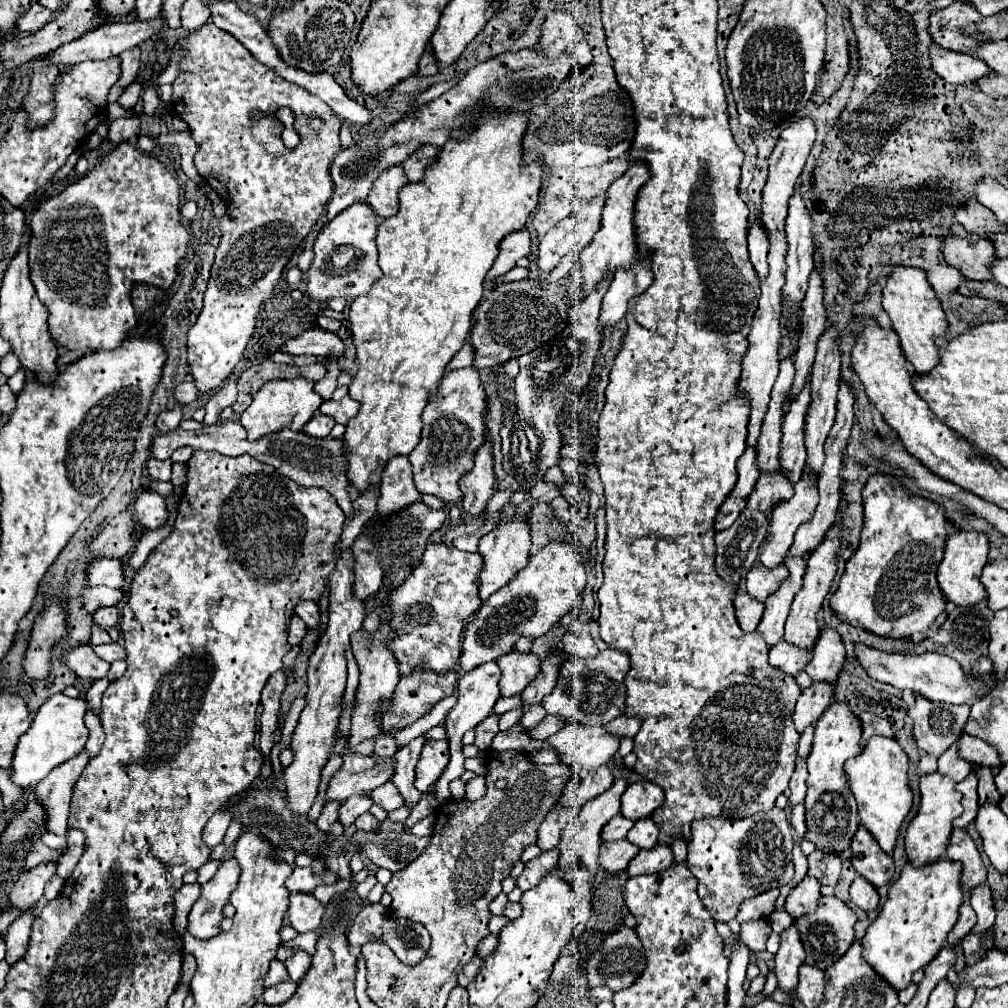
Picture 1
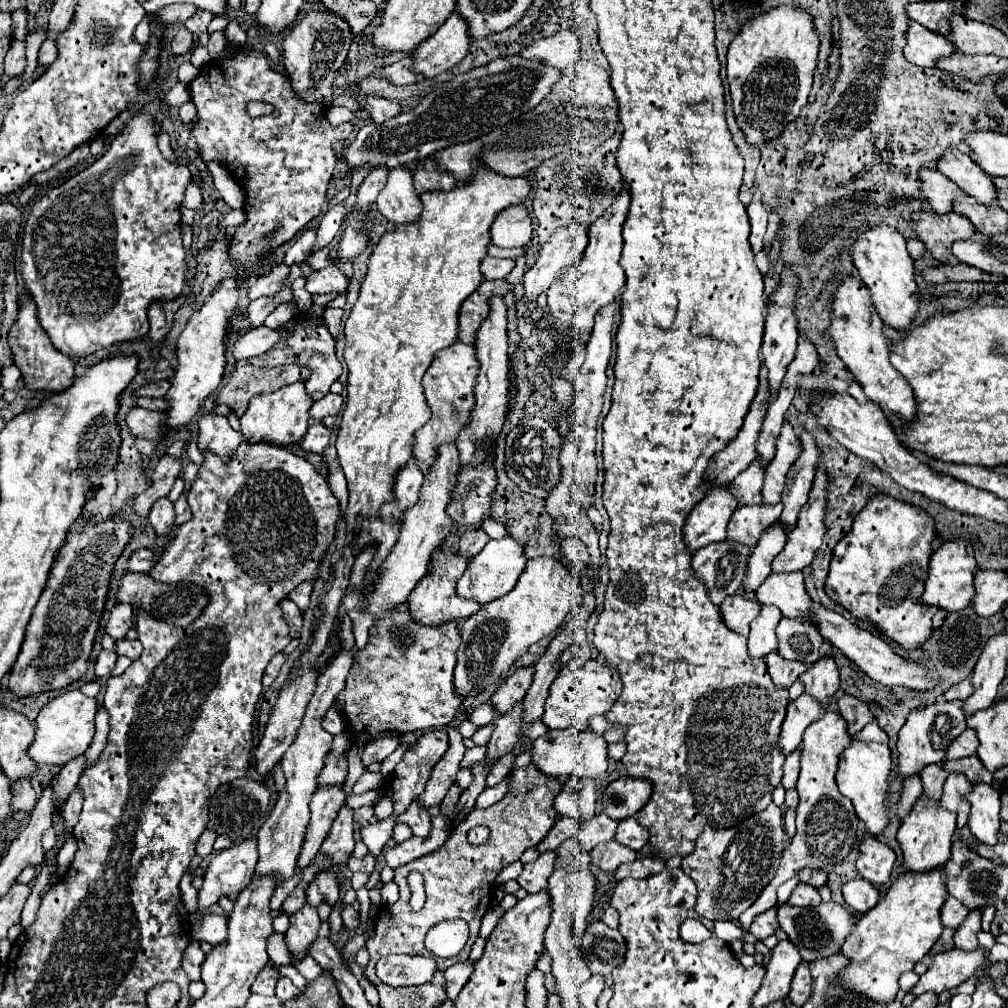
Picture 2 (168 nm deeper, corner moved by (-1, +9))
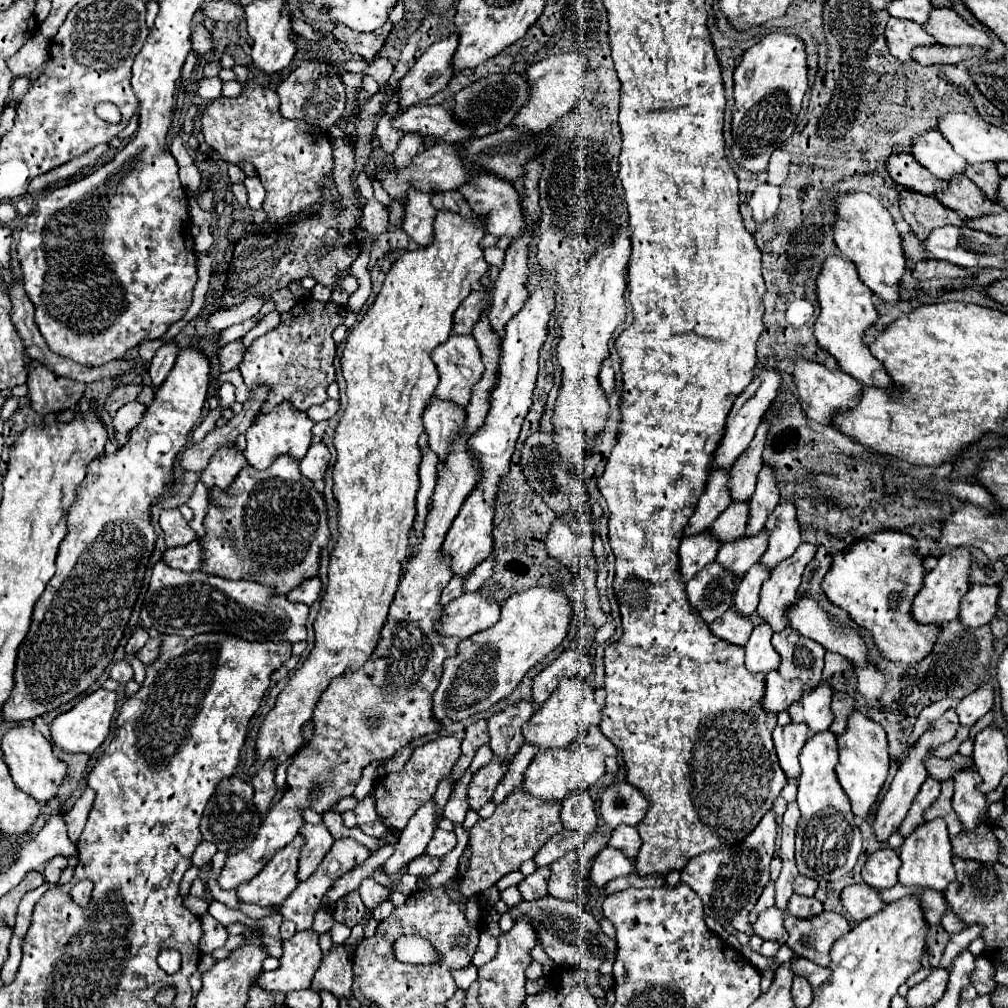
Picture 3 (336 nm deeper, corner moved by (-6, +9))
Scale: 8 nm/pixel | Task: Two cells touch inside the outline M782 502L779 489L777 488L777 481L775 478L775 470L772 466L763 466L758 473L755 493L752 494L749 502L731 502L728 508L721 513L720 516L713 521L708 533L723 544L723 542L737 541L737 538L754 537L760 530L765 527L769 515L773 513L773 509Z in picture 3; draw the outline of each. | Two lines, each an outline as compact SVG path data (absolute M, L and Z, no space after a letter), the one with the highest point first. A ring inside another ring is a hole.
M763 466L758 473L755 493L749 499L748 522L743 536L749 538L760 533L769 515L780 502L782 500L777 488L775 470L772 466Z
M731 502L707 529L708 533L712 534L720 544L737 541L747 528L748 506L749 502Z

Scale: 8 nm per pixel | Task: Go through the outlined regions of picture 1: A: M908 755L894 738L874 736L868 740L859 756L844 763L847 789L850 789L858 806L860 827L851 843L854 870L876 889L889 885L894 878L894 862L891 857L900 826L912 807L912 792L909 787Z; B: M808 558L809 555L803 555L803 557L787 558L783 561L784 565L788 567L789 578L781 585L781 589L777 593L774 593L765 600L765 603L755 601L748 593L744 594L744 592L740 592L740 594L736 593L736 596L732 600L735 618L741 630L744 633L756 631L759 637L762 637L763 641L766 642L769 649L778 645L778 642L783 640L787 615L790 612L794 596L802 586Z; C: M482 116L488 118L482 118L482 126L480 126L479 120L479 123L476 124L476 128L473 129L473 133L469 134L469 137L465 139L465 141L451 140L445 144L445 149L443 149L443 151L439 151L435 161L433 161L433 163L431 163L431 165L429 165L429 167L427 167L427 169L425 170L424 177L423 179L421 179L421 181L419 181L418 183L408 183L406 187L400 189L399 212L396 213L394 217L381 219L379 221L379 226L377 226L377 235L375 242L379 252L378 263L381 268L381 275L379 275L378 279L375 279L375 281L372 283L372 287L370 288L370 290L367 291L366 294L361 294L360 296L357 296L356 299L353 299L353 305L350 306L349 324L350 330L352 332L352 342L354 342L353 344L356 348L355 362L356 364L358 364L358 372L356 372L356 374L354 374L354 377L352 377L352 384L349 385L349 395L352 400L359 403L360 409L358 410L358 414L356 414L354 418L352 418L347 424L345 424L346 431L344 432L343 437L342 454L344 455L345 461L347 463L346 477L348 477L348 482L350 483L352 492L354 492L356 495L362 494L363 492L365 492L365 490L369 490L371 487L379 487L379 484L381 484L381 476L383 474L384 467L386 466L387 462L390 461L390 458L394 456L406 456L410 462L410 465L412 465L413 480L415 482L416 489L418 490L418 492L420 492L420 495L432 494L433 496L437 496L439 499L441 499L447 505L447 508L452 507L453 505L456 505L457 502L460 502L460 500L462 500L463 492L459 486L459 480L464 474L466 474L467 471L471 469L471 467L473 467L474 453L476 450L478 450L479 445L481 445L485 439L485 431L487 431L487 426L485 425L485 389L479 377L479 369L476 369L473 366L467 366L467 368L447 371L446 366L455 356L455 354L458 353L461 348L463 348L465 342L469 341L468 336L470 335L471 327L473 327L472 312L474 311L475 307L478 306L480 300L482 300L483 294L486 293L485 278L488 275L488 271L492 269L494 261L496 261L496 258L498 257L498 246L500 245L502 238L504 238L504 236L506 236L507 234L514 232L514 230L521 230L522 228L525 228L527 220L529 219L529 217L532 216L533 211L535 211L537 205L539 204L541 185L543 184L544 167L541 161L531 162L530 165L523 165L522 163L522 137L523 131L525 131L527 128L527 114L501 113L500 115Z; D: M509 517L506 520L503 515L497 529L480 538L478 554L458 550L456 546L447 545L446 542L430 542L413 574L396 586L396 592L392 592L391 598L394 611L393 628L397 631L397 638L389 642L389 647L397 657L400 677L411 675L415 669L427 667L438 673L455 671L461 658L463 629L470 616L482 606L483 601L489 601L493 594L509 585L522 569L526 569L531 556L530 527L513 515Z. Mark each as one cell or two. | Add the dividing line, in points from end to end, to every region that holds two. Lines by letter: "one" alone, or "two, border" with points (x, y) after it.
A: two, border (860, 826), (884, 852), (890, 855)
B: two, border (765, 603), (761, 617), (755, 630)
C: two, border (447, 371), (439, 379), (437, 388), (427, 398), (421, 413), (420, 438), (408, 456)
D: two, border (478, 552), (482, 559), (482, 567), (477, 573), (478, 595), (483, 600)

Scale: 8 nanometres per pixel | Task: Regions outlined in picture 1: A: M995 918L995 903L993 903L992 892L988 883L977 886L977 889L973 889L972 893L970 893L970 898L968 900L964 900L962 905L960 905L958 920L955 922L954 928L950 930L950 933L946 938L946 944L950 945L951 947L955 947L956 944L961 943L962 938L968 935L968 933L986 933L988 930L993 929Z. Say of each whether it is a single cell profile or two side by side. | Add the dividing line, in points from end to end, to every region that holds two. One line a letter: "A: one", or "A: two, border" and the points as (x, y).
A: two, border (968, 900), (976, 917), (976, 921), (970, 930), (971, 932)

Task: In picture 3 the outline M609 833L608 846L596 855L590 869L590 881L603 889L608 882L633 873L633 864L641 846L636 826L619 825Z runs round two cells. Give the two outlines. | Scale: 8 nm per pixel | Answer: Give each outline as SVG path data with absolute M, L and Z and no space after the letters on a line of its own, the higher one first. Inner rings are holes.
M619 825L609 833L608 846L618 849L629 861L634 863L641 846L641 837L636 826Z
M607 846L593 859L590 881L597 888L605 888L608 882L633 873L633 862L629 861L618 849Z

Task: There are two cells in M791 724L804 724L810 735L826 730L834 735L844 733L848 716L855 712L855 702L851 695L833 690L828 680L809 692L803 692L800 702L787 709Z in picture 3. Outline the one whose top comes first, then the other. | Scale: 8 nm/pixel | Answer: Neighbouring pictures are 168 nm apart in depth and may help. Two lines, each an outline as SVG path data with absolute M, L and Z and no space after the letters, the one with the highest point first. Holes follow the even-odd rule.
M828 680L809 692L803 692L800 702L787 709L791 724L804 724L808 727L810 735L829 730L833 722L830 708L833 688Z
M833 690L830 708L833 714L833 722L829 727L829 731L837 736L844 733L848 716L855 712L855 702L848 693Z

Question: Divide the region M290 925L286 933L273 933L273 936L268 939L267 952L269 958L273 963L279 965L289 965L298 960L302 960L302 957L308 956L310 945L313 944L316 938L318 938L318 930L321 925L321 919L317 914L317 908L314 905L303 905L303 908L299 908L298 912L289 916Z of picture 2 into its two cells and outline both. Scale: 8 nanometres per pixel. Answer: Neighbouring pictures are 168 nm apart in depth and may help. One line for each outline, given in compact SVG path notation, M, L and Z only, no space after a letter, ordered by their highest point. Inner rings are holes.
M303 905L298 912L289 916L290 925L285 938L288 950L292 954L293 961L302 960L308 956L310 945L318 938L318 930L321 919L314 905Z
M273 933L273 936L268 939L267 952L273 963L279 965L294 963L292 954L288 950L284 933Z

